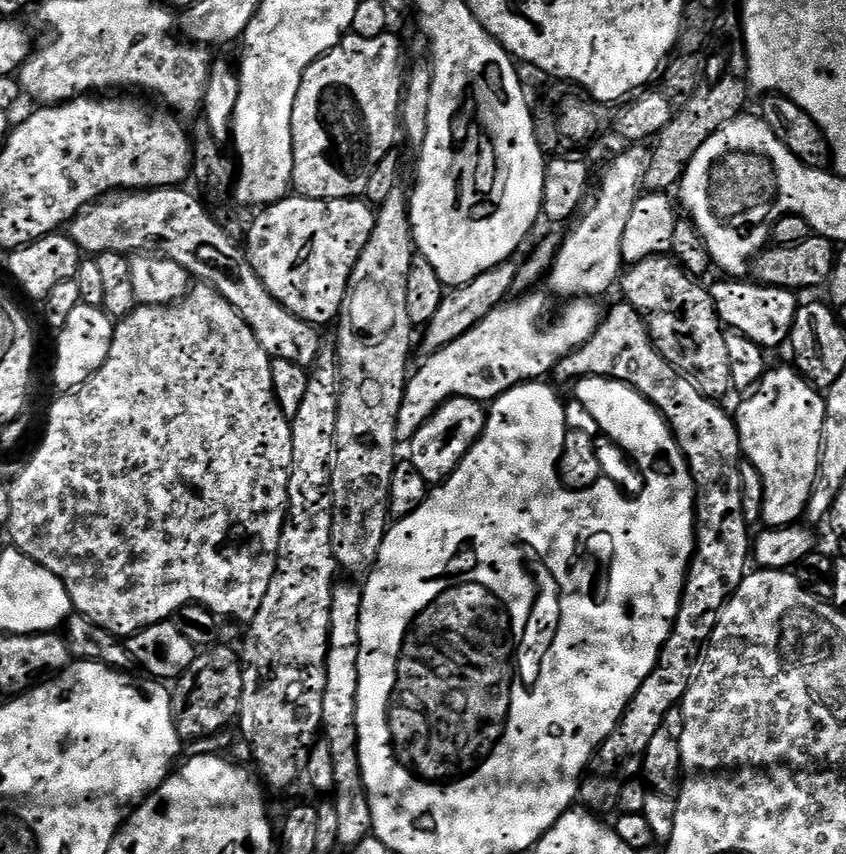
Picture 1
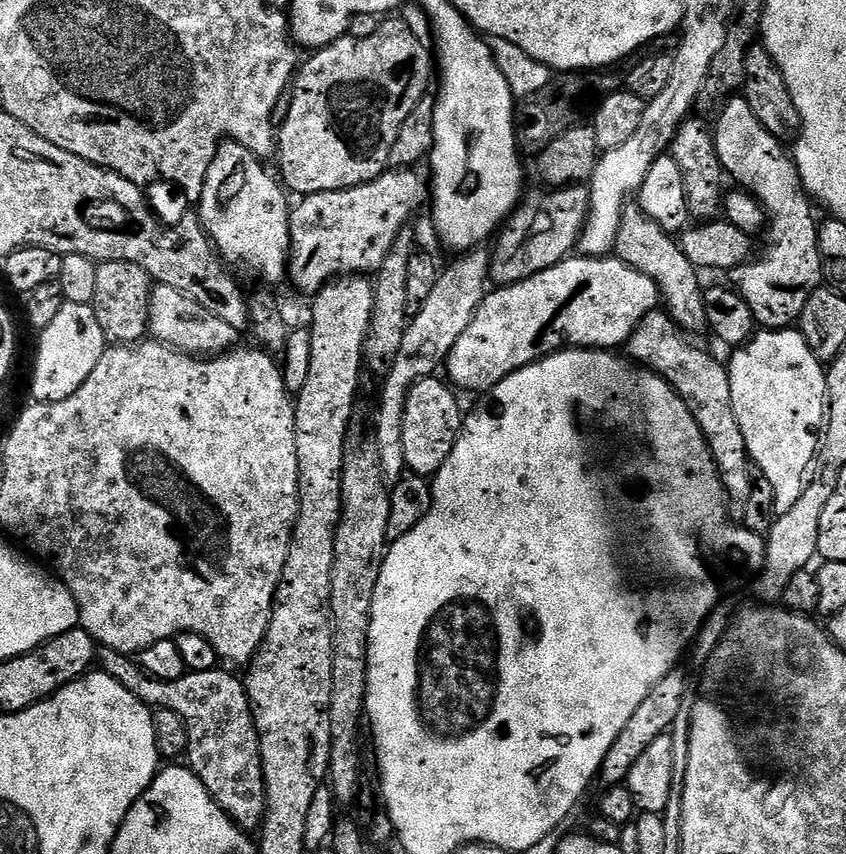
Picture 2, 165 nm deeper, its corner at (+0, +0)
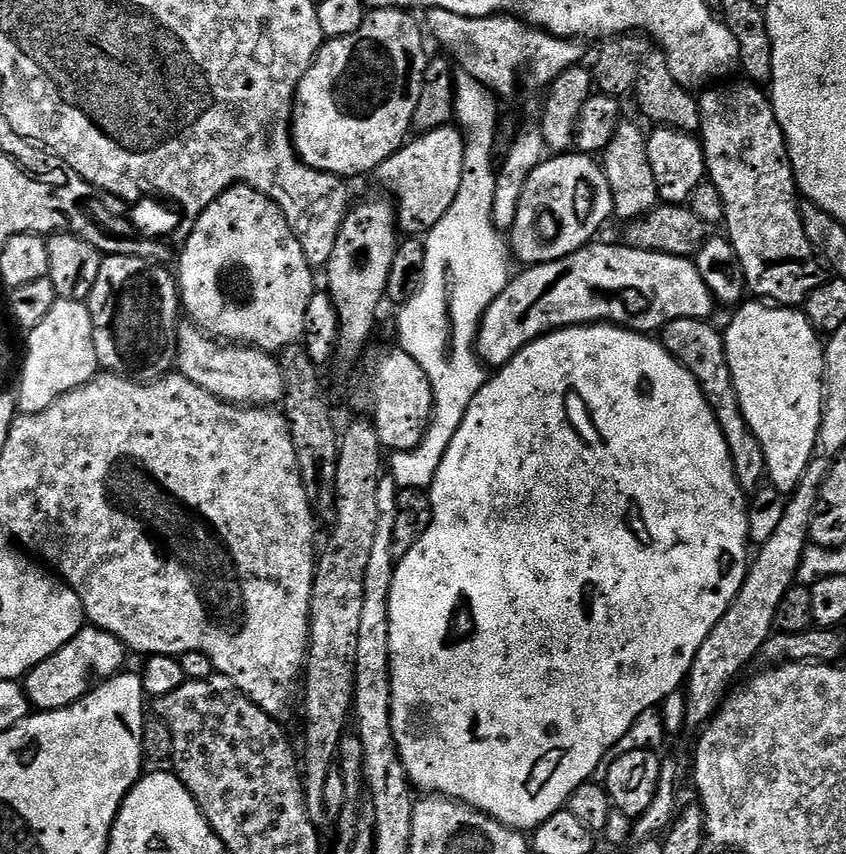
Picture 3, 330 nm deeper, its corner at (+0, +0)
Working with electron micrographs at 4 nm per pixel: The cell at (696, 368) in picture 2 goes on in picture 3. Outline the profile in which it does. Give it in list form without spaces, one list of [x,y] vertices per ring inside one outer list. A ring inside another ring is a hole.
[[[694,318],[671,320],[662,329],[662,343],[666,351],[698,382],[698,386],[702,390],[706,402],[712,407],[718,426],[726,438],[728,453],[732,455],[732,465],[736,471],[736,480],[745,493],[755,492],[757,488],[761,487],[766,476],[764,451],[758,438],[754,438],[754,434],[748,429],[748,423],[740,409],[738,394],[734,390],[734,382],[726,358],[721,329],[719,327],[716,329],[708,320],[695,320]]]

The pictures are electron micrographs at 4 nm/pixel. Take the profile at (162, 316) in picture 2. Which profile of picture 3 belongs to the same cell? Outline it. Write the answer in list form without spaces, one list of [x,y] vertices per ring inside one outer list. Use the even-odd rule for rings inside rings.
[[[191,322],[181,323],[176,329],[174,343],[174,364],[179,375],[212,396],[237,406],[276,406],[283,401],[283,371],[275,355],[263,352],[261,348],[225,346]]]

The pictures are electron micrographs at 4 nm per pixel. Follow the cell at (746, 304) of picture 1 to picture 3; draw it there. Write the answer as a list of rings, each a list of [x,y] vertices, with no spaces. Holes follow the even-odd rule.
[[[747,87],[724,88],[721,92],[708,90],[699,97],[698,136],[704,145],[704,161],[708,163],[707,175],[724,203],[724,224],[728,228],[726,238],[734,246],[738,262],[742,262],[748,292],[756,295],[753,297],[776,306],[800,306],[824,283],[826,272],[822,267],[821,257],[806,238],[806,230],[802,226],[801,201],[796,200],[796,176],[792,173],[788,143],[772,109],[772,101],[765,93],[764,96],[760,93],[763,91],[759,87]]]

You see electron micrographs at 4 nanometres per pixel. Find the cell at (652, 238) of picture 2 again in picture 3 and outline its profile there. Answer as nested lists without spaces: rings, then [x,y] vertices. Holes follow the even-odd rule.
[[[621,123],[615,138],[604,147],[602,167],[610,182],[612,210],[615,219],[631,222],[649,216],[661,203],[658,182],[654,182],[654,170],[650,167],[650,154],[646,154],[648,138],[645,129],[636,124]]]

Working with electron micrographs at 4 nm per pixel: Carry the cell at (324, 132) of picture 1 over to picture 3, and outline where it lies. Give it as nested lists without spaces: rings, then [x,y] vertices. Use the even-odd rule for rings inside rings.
[[[377,8],[369,11],[364,17],[362,26],[354,34],[346,34],[346,38],[325,39],[324,45],[320,48],[320,53],[316,55],[316,60],[306,70],[302,82],[296,91],[296,102],[292,110],[292,126],[290,135],[292,145],[296,147],[296,153],[300,155],[300,160],[306,166],[310,166],[319,172],[328,172],[332,176],[349,178],[348,176],[364,176],[367,172],[375,170],[379,164],[387,165],[395,152],[403,148],[410,136],[412,119],[414,118],[414,106],[418,106],[418,98],[422,95],[422,82],[424,81],[424,71],[428,68],[430,53],[424,49],[425,33],[421,25],[416,25],[416,20],[411,11],[403,8]]]

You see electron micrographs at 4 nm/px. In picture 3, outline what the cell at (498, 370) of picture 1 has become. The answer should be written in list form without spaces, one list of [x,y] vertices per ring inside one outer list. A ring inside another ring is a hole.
[[[620,242],[600,243],[590,243],[561,260],[525,267],[521,276],[513,275],[509,279],[502,294],[498,294],[498,298],[494,298],[492,305],[484,311],[480,331],[476,334],[476,355],[489,369],[503,368],[525,346],[533,344],[540,336],[558,331],[559,328],[610,324],[618,328],[628,328],[631,332],[656,334],[671,320],[708,320],[711,317],[712,308],[714,309],[712,295],[706,282],[702,282],[702,274],[698,274],[695,263],[689,257],[647,252],[629,248]]]

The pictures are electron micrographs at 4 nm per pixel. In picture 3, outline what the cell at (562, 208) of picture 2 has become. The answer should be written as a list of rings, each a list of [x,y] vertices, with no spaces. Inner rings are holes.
[[[556,154],[545,159],[536,167],[534,174],[530,174],[518,202],[518,218],[514,218],[514,226],[510,230],[510,252],[515,259],[517,256],[521,260],[521,265],[545,264],[566,258],[593,243],[597,239],[596,231],[608,219],[613,219],[610,182],[603,167],[592,160],[595,159],[588,154]]]

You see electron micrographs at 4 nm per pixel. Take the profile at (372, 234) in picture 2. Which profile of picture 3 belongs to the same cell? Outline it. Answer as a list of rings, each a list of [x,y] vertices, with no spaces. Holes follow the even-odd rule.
[[[449,126],[425,132],[415,138],[409,139],[391,158],[391,195],[394,197],[399,231],[408,232],[404,234],[412,238],[420,238],[438,222],[442,222],[442,214],[446,214],[446,210],[454,206],[454,198],[458,198],[465,135],[459,127]]]

